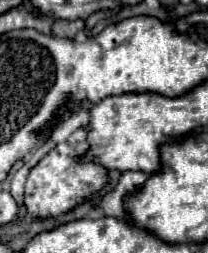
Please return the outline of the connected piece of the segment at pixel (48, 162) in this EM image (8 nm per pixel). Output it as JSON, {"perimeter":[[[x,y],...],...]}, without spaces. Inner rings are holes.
{"perimeter":[[[85,128],[75,130],[65,142],[57,144],[51,152],[47,152],[39,160],[39,164],[29,172],[27,182],[25,182],[25,208],[31,216],[43,216],[43,218],[61,216],[69,212],[73,206],[77,206],[77,202],[85,200],[85,196],[91,196],[101,186],[105,186],[107,170],[103,166],[93,164],[93,162],[83,164],[75,160],[75,156],[87,150],[85,136],[87,136]]]}

